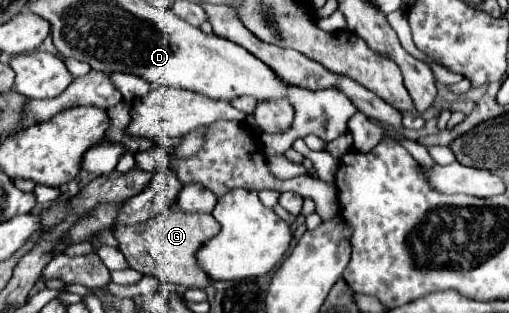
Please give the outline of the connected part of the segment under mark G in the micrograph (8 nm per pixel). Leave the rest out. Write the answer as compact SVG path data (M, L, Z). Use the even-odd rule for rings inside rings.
M167 210L167 214L159 214L153 220L147 220L147 224L139 224L139 228L113 228L113 236L117 238L119 250L127 258L129 266L143 276L151 274L161 282L179 284L185 288L207 288L213 280L203 272L195 254L207 240L217 236L219 230L221 224L211 214L183 216L183 212Z

